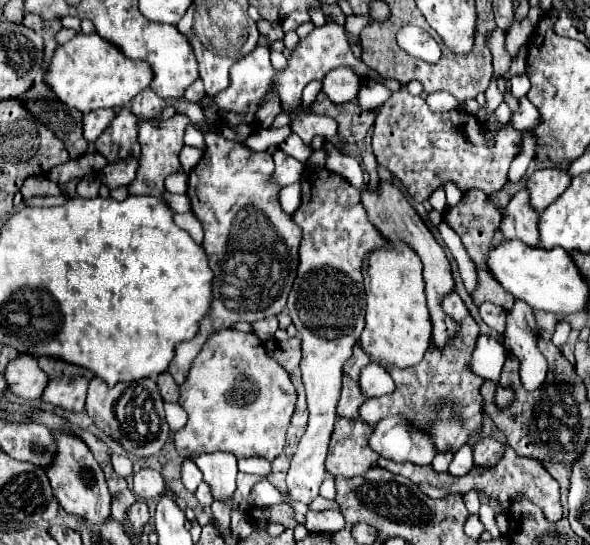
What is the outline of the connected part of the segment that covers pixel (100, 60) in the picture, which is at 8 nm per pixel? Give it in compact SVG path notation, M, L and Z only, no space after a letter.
M77 33L71 41L57 45L51 63L43 73L43 81L67 107L89 113L95 109L121 107L131 101L137 93L151 85L151 67L143 61L125 57L97 33Z

